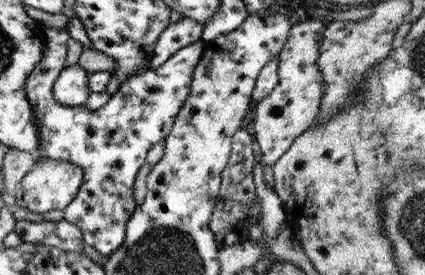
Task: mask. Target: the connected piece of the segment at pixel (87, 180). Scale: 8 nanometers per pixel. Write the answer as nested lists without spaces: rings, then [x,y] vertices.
[[[64,26],[46,29],[43,57],[25,79],[24,95],[33,108],[39,136],[35,161],[67,161],[81,168],[79,189],[62,210],[62,219],[79,228],[83,241],[105,258],[123,243],[125,225],[138,202],[133,194],[135,175],[146,163],[149,148],[169,133],[178,108],[189,93],[191,73],[201,57],[204,40],[199,37],[179,48],[157,69],[133,75],[119,85],[105,105],[91,111],[84,105],[59,105],[51,93],[53,81],[64,68],[68,38]]]

